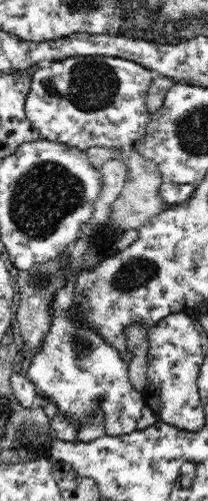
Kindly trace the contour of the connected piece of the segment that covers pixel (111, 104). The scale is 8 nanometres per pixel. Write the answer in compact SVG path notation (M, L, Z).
M73 56L65 60L55 60L40 65L39 68L30 76L31 78L31 90L29 90L29 96L25 100L25 113L29 117L29 121L33 123L33 127L39 129L41 138L47 140L66 144L73 148L86 151L91 147L109 147L109 149L118 150L121 155L124 155L128 150L134 149L134 146L144 137L146 133L147 124L151 123L151 112L146 109L146 96L148 88L152 82L153 74L149 69L143 67L143 65L133 62L132 60L125 60L123 57L112 56Z

